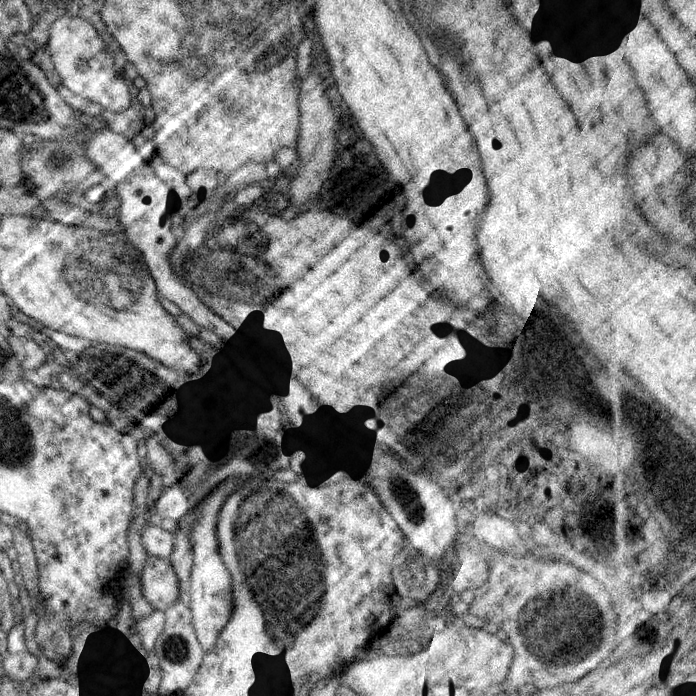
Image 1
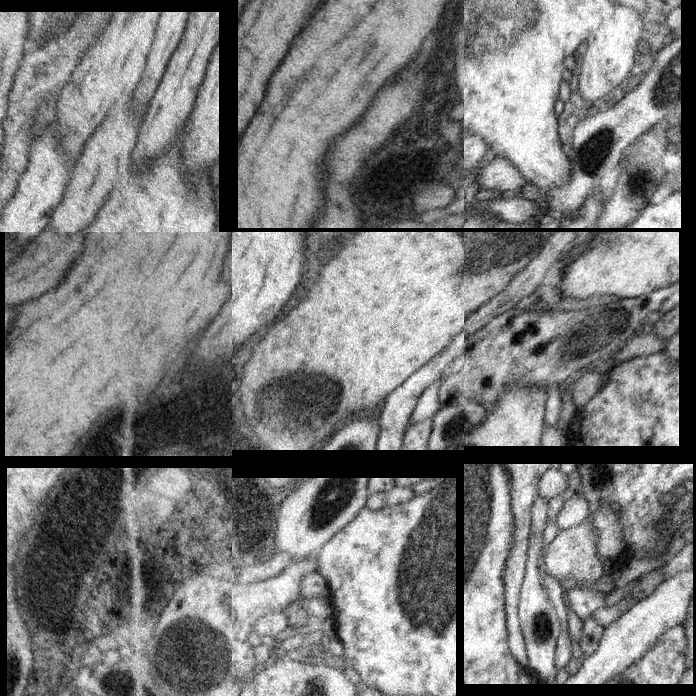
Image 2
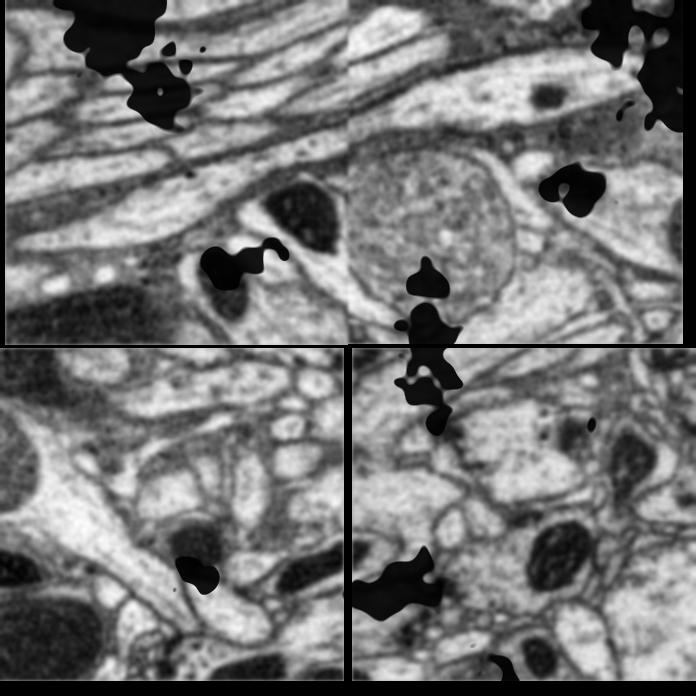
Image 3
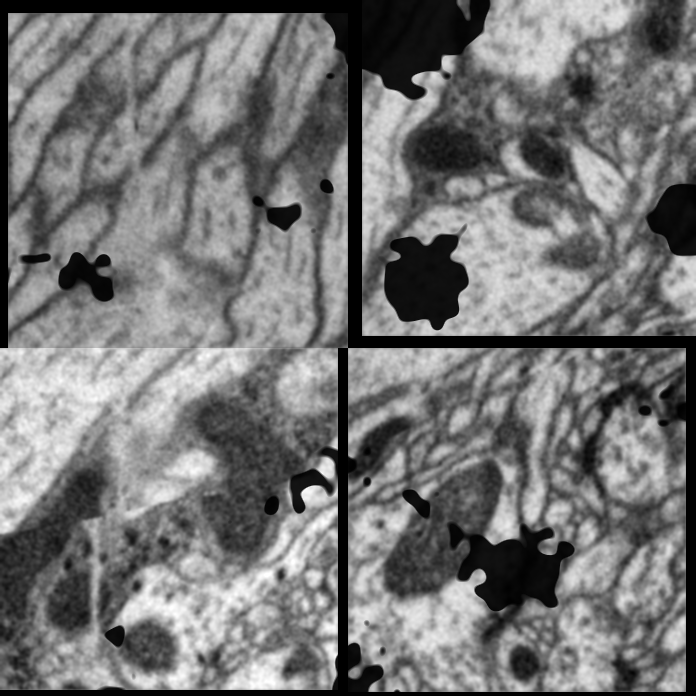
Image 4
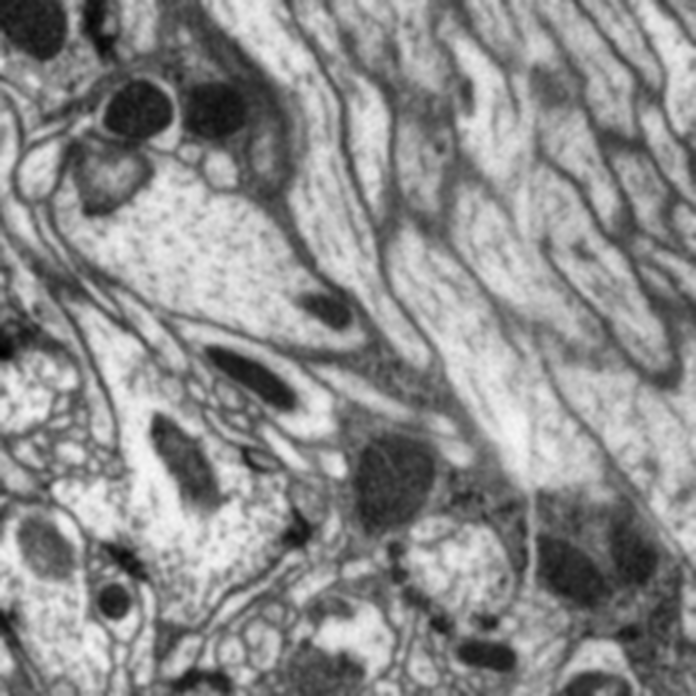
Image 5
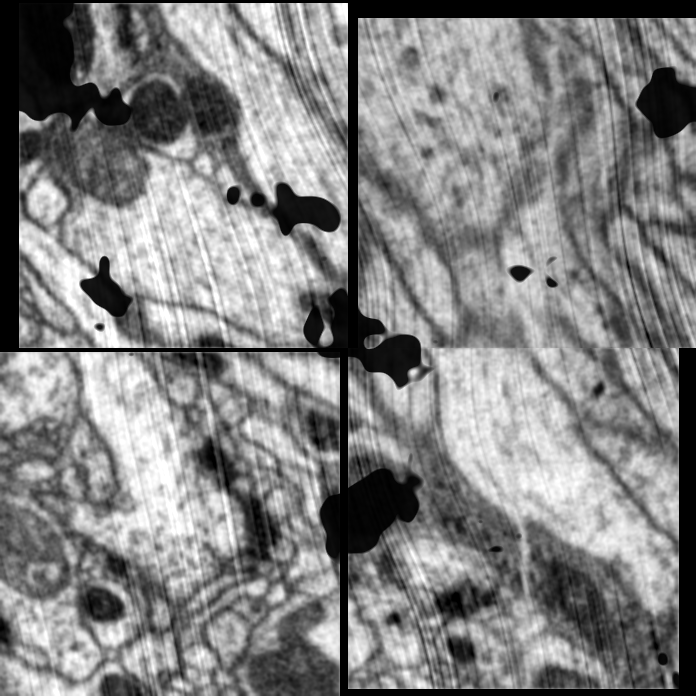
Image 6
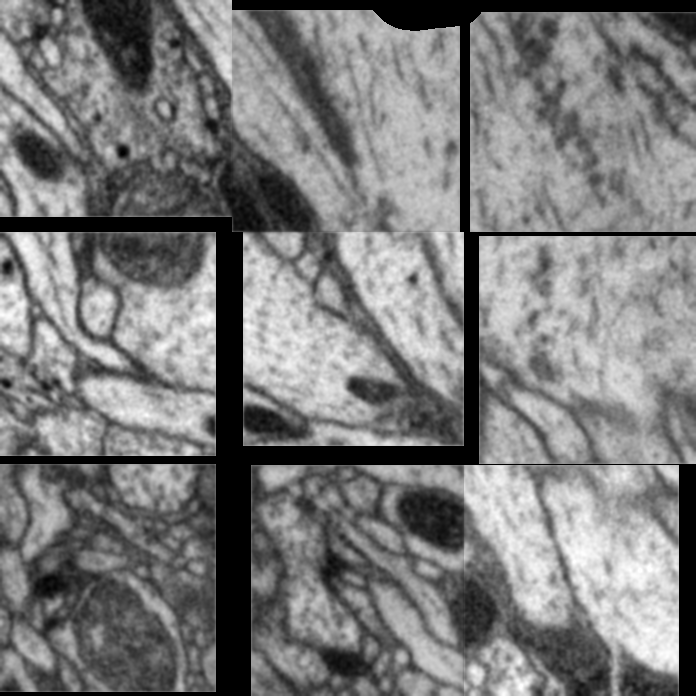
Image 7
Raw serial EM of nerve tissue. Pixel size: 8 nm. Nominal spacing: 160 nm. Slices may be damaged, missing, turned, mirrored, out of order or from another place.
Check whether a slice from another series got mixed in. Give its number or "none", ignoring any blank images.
3

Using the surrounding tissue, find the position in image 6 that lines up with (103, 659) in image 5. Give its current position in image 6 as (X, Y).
(83, 658)

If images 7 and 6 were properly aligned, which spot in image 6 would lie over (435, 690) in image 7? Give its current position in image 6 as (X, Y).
(304, 588)

